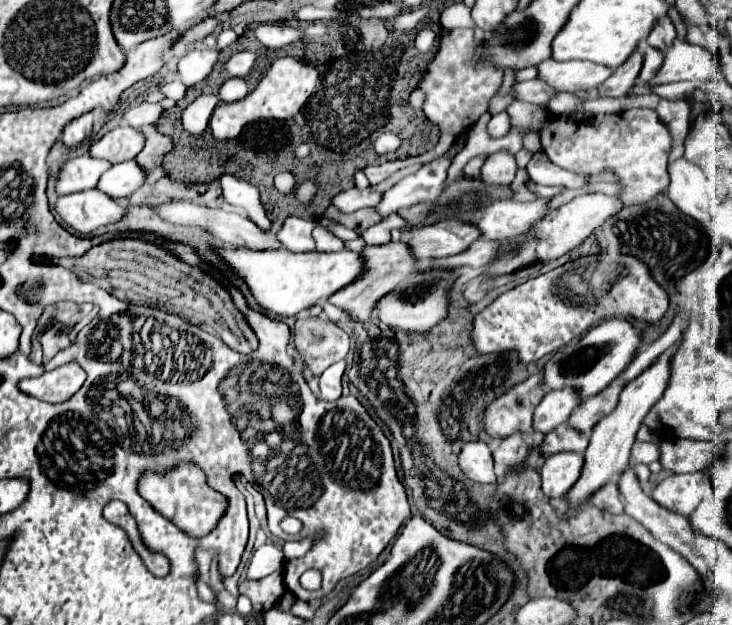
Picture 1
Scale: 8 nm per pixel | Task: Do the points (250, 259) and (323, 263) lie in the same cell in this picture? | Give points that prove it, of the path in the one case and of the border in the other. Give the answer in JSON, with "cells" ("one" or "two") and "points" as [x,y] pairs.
{"cells":"one","points":[[286,271]]}

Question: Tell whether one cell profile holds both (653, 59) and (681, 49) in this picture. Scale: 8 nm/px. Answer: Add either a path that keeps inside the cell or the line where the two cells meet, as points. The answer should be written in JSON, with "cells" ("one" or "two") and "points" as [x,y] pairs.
{"cells":"two","points":[[648,84],[649,81],[659,72],[660,68],[662,67],[665,58],[665,51]]}

